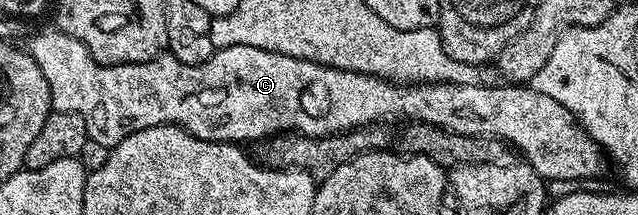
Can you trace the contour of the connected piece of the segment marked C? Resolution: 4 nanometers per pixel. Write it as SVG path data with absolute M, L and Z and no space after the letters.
M50 29L41 31L32 40L31 46L29 45L29 53L33 56L37 68L41 68L45 80L49 80L52 107L58 112L69 112L70 114L81 116L85 120L88 139L94 145L96 142L97 145L104 146L104 148L116 146L118 142L125 140L125 136L133 136L133 132L141 132L145 128L153 128L154 126L180 126L188 134L197 136L201 140L244 144L243 142L255 142L258 138L267 140L272 136L278 136L284 132L305 134L308 138L325 138L328 134L341 134L348 130L358 130L360 126L379 124L387 120L383 118L407 118L403 120L431 122L443 130L452 130L458 134L472 134L475 138L489 138L492 140L504 138L505 141L512 142L524 154L520 155L525 159L527 165L535 169L547 182L552 182L553 180L569 180L570 182L582 183L584 181L583 178L597 177L603 170L603 162L605 163L604 151L589 136L589 132L583 127L583 123L576 118L575 114L569 112L569 108L557 104L557 100L553 100L553 96L545 96L541 92L531 89L530 85L527 84L500 84L493 88L462 86L461 84L449 84L448 82L436 82L434 84L396 84L384 78L373 78L370 74L358 74L352 70L334 70L331 66L322 66L309 60L285 56L281 52L269 52L265 48L249 48L245 44L237 44L224 50L216 50L215 53L209 56L209 60L205 60L199 66L181 64L181 60L174 58L170 52L158 54L156 58L148 62L125 64L124 66L103 66L87 51L87 46L84 42L77 40L73 36L69 36L61 29Z

